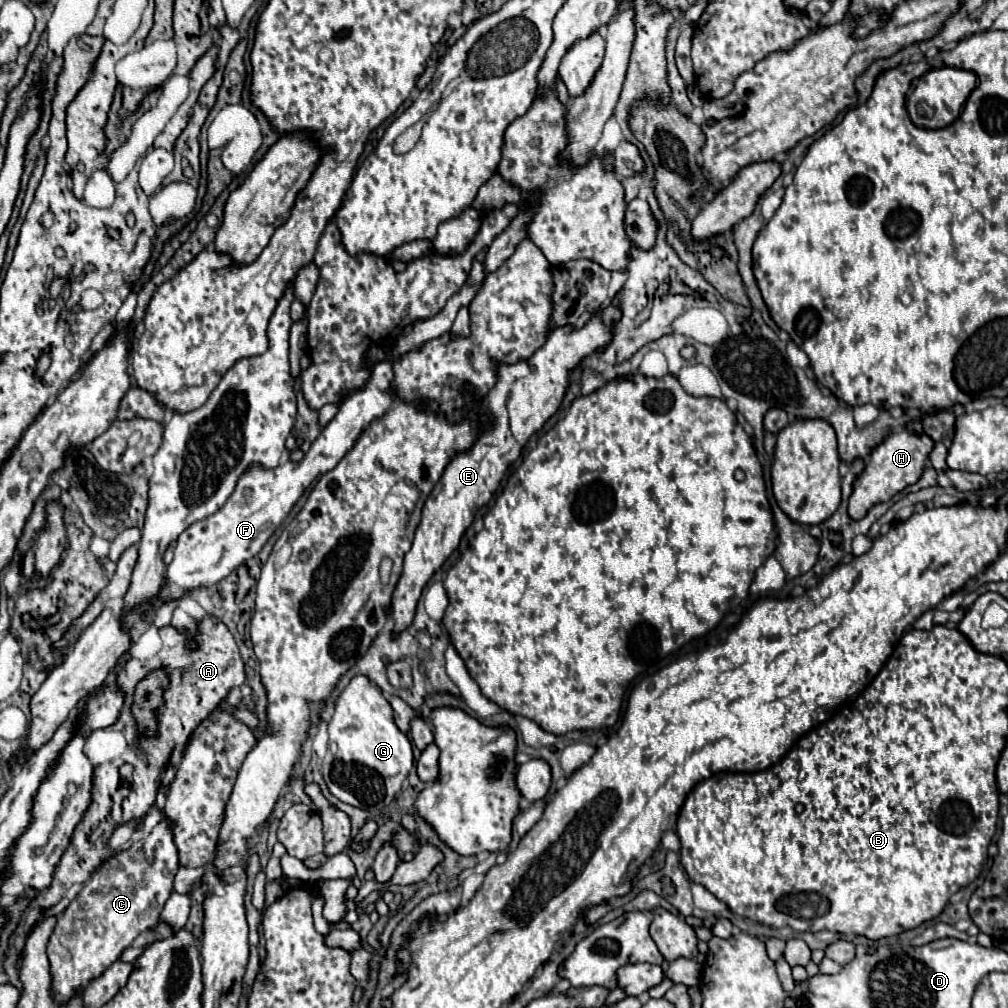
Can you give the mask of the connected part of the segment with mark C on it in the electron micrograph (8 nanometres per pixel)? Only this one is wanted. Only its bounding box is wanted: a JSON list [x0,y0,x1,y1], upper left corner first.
[47,817,179,1005]

